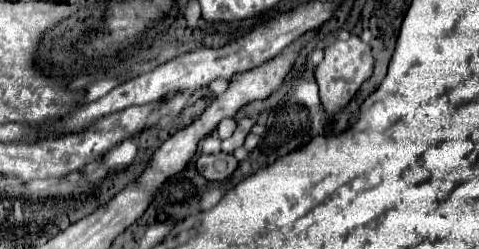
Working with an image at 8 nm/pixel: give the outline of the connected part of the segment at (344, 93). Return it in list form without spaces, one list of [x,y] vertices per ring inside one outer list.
[[[350,36],[348,40],[338,40],[332,46],[328,46],[324,50],[324,60],[314,72],[316,82],[320,86],[320,100],[324,110],[328,114],[342,112],[348,106],[348,102],[356,96],[360,86],[372,76],[372,70],[374,70],[374,58],[370,46],[364,44],[358,36]]]

